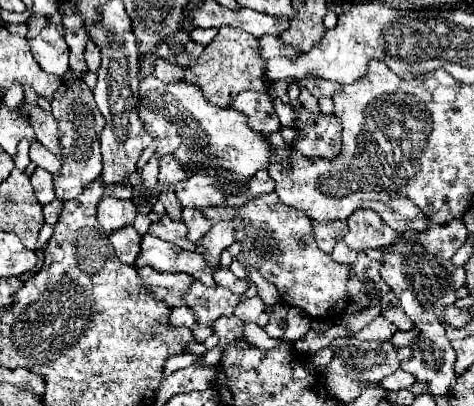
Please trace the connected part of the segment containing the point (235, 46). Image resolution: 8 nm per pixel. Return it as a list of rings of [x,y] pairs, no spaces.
[[[221,26],[215,40],[209,46],[205,46],[203,54],[195,60],[193,66],[181,68],[181,66],[169,64],[163,58],[157,58],[153,76],[163,82],[173,82],[173,80],[193,82],[203,88],[203,94],[211,104],[231,106],[233,98],[243,90],[257,90],[257,92],[273,90],[273,84],[263,84],[263,68],[265,68],[265,60],[261,60],[259,56],[259,40],[243,30]]]

